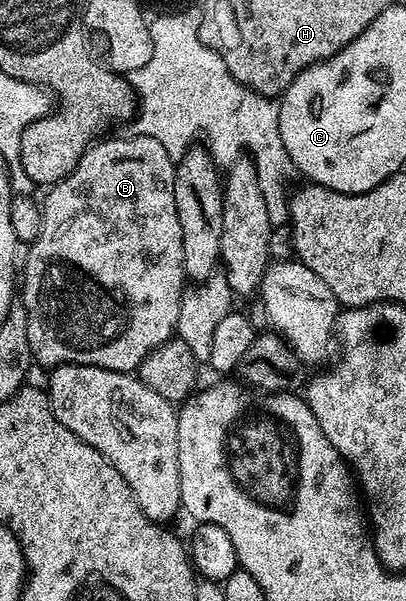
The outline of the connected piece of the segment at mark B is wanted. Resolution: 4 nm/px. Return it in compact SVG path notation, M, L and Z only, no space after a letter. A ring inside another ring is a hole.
M131 134L131 136L118 136L115 140L106 140L107 138L99 139L97 142L90 145L86 149L85 154L80 158L78 165L66 175L63 180L58 181L49 189L50 192L46 196L46 201L41 201L40 207L42 210L42 229L40 234L35 238L33 244L30 245L30 253L28 254L28 260L24 269L24 275L20 280L20 302L24 306L26 311L26 317L28 318L28 346L30 347L30 355L37 363L43 366L57 366L59 364L91 364L97 368L107 368L113 372L124 372L127 374L133 373L144 362L144 358L149 352L153 352L155 348L160 347L161 344L165 344L167 340L171 339L175 335L178 327L178 311L182 305L182 294L184 291L184 285L182 280L187 279L186 271L184 270L184 238L182 237L182 231L180 230L180 218L176 215L176 198L174 197L174 170L176 167L175 157L168 154L168 150L164 150L164 146L160 146L160 142L156 142L156 138L148 138L147 136L140 136L137 134ZM81 228L110 228L110 269L106 269L106 264L102 260L98 260L94 264L94 268L86 268L86 264L82 261L82 252L78 248L74 248L74 244L70 240L61 240L60 237L54 236L57 232L78 232Z

